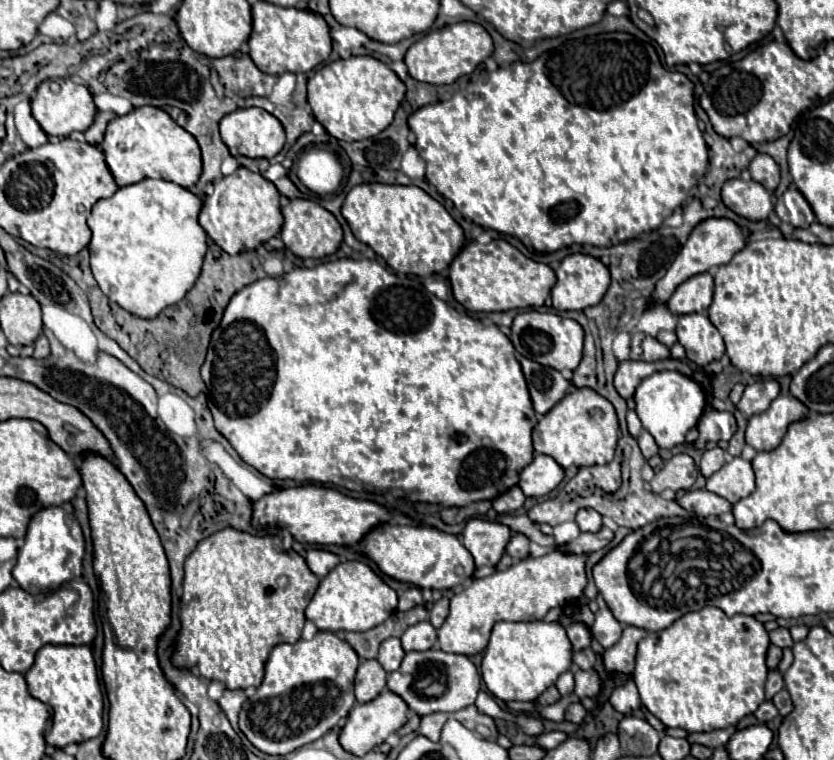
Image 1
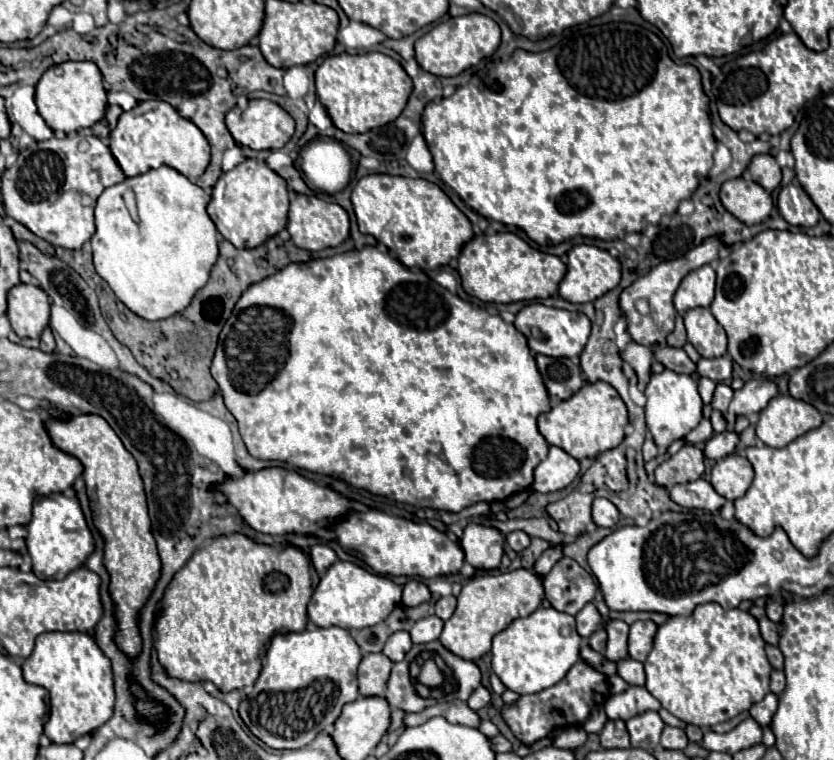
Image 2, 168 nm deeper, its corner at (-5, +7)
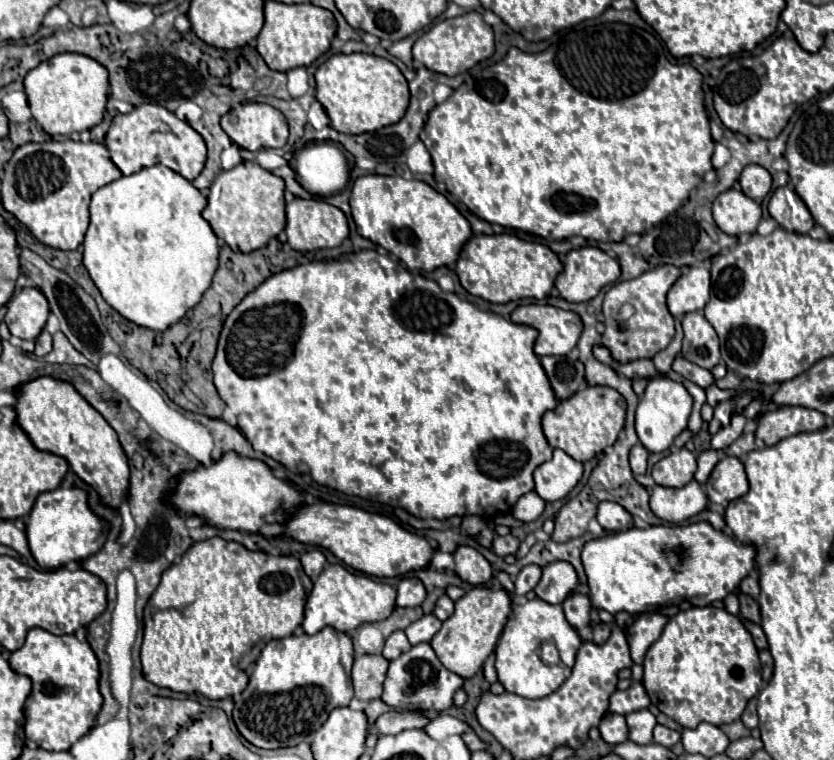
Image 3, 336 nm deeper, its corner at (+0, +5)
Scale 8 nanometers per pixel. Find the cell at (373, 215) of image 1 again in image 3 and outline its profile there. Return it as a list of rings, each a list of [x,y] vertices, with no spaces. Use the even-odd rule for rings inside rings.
[[[380,174],[360,176],[352,186],[350,206],[358,234],[400,258],[408,270],[432,272],[456,262],[458,252],[472,236],[468,220],[448,202],[448,198],[420,180]]]

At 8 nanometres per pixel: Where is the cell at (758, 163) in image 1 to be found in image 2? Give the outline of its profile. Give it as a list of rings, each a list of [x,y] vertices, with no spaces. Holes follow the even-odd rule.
[[[769,154],[753,156],[753,160],[749,164],[749,172],[751,172],[753,182],[757,182],[759,186],[763,186],[769,192],[773,192],[781,184],[781,168],[777,166],[775,158]]]

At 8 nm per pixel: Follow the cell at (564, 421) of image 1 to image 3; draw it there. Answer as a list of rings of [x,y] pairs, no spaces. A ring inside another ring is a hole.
[[[588,386],[576,392],[572,398],[558,402],[554,410],[548,410],[542,416],[542,428],[548,444],[552,448],[564,450],[578,462],[592,460],[606,446],[612,446],[624,428],[626,418],[626,402],[624,398],[610,386]]]

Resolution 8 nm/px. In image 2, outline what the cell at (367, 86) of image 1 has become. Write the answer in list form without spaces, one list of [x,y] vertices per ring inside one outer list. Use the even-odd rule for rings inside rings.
[[[367,52],[367,54],[335,54],[335,56],[327,56],[323,60],[323,64],[317,68],[315,72],[315,86],[317,86],[317,96],[319,102],[327,108],[333,124],[343,130],[343,132],[369,132],[371,128],[377,126],[385,126],[389,122],[393,122],[405,108],[407,98],[413,90],[413,82],[407,76],[407,72],[401,68],[401,64],[397,60],[393,60],[391,56],[385,56],[381,52]]]

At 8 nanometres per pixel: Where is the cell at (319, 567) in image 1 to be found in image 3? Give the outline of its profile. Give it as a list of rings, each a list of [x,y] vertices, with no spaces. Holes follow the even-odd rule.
[[[310,550],[310,552],[300,556],[300,562],[302,562],[304,572],[310,576],[310,580],[316,580],[318,574],[324,570],[326,558],[324,558],[324,554],[320,550]]]

